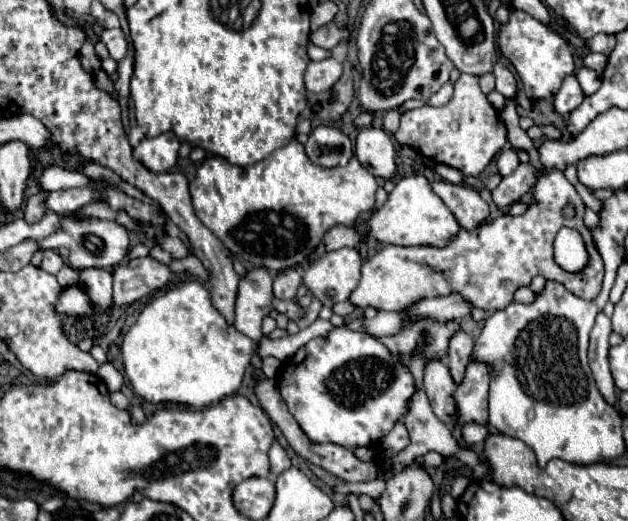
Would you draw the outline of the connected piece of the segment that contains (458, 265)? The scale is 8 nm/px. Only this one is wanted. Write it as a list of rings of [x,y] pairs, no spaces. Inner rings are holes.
[[[553,170],[547,172],[539,178],[539,182],[535,184],[533,190],[533,198],[535,202],[527,206],[527,212],[521,216],[509,216],[503,214],[491,222],[485,222],[473,230],[465,230],[461,228],[459,234],[455,238],[449,240],[447,246],[437,248],[437,246],[383,246],[379,252],[375,252],[361,270],[361,282],[355,288],[355,292],[351,294],[351,302],[359,308],[367,308],[373,306],[377,310],[405,310],[417,302],[421,302],[423,298],[437,298],[437,296],[447,296],[451,292],[461,294],[471,306],[475,308],[483,308],[485,312],[497,312],[507,308],[513,302],[513,294],[517,288],[521,286],[529,286],[531,280],[535,276],[543,276],[547,280],[555,280],[565,284],[565,288],[569,292],[573,292],[575,296],[583,298],[583,300],[593,300],[599,290],[601,290],[601,282],[603,282],[603,260],[601,254],[595,248],[591,230],[583,224],[583,214],[585,214],[585,204],[581,200],[581,196],[577,194],[577,190],[569,184],[569,180],[563,176],[563,172]],[[565,204],[573,204],[577,210],[575,218],[563,218],[561,210]],[[559,228],[581,228],[581,236],[585,240],[585,246],[591,254],[591,262],[589,266],[581,272],[581,274],[569,274],[565,270],[561,270],[555,260],[553,260],[553,240],[559,232]]]

